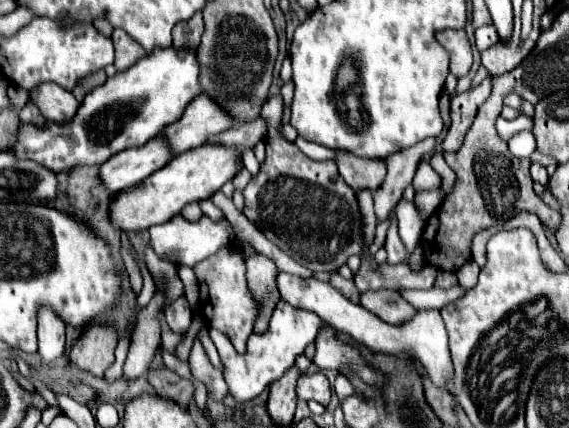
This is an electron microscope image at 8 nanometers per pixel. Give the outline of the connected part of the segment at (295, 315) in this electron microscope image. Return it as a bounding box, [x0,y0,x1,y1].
[209,301,321,403]

